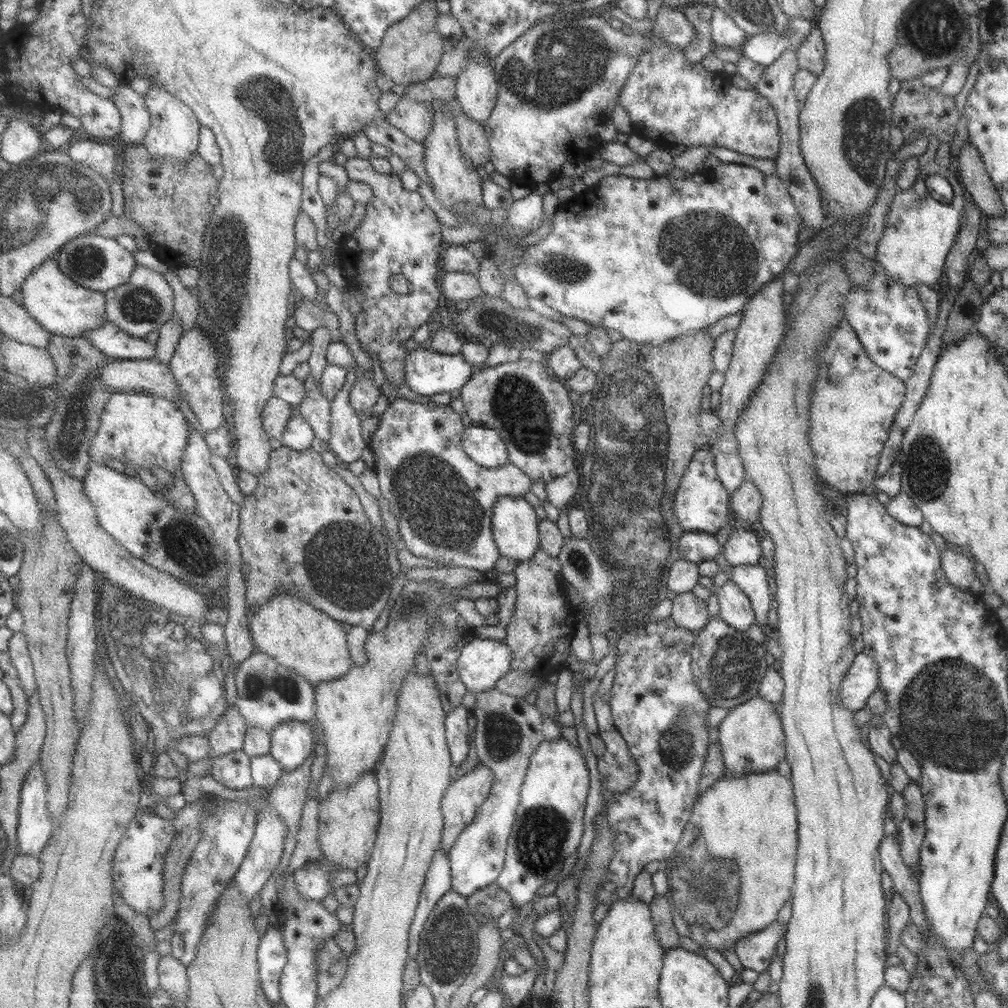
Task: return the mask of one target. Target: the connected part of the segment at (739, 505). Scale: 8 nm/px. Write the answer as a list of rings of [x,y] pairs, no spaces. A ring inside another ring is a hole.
[[[749,480],[741,482],[740,486],[729,496],[732,516],[739,516],[749,523],[758,521],[762,497],[753,483]]]

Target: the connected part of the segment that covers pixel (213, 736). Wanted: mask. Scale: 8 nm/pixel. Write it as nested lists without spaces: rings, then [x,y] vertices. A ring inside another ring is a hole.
[[[232,704],[219,724],[207,736],[210,738],[211,760],[231,752],[243,751],[248,732],[247,720],[241,716],[239,706]]]

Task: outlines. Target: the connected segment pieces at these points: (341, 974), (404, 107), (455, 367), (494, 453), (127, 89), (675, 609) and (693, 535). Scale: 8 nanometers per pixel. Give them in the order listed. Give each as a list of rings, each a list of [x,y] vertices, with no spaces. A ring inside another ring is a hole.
[[[335,940],[321,946],[318,951],[319,999],[327,997],[343,983],[349,971],[349,958],[350,955],[343,952]]]
[[[402,99],[388,116],[388,122],[421,143],[432,134],[434,115],[428,103]]]
[[[427,345],[407,353],[407,385],[423,396],[462,389],[475,369],[462,353],[441,353]]]
[[[471,424],[463,433],[463,446],[474,462],[486,468],[498,468],[510,463],[506,441],[494,428]]]
[[[125,84],[114,89],[112,100],[122,112],[123,125],[119,139],[125,148],[142,144],[152,126],[146,95],[138,94],[129,84]]]
[[[691,591],[676,594],[672,600],[671,620],[675,620],[677,626],[690,631],[701,630],[709,618],[706,604],[707,602],[699,600]]]
[[[690,531],[684,532],[679,538],[678,548],[681,550],[681,559],[698,565],[704,560],[713,560],[720,547],[713,534]]]

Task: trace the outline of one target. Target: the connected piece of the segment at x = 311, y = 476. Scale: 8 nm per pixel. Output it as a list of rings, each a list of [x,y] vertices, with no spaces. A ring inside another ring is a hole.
[[[284,444],[275,449],[271,453],[270,466],[267,471],[258,477],[259,487],[257,491],[249,496],[246,496],[245,503],[242,505],[241,523],[240,523],[240,536],[239,545],[242,549],[242,557],[247,564],[247,580],[246,585],[248,588],[247,599],[249,605],[257,604],[259,608],[267,605],[275,596],[279,594],[286,594],[297,596],[304,599],[308,604],[314,606],[314,608],[321,609],[328,616],[335,618],[342,623],[349,623],[350,625],[360,626],[369,630],[372,630],[373,624],[379,620],[379,616],[383,614],[383,610],[387,608],[389,604],[389,598],[391,598],[391,586],[393,586],[393,572],[389,568],[389,558],[387,558],[387,542],[385,542],[385,536],[379,528],[375,528],[367,514],[365,514],[365,508],[359,500],[359,496],[355,494],[355,490],[335,472],[332,468],[329,468],[325,462],[323,462],[323,456],[321,452],[308,448],[307,450],[299,451]]]

